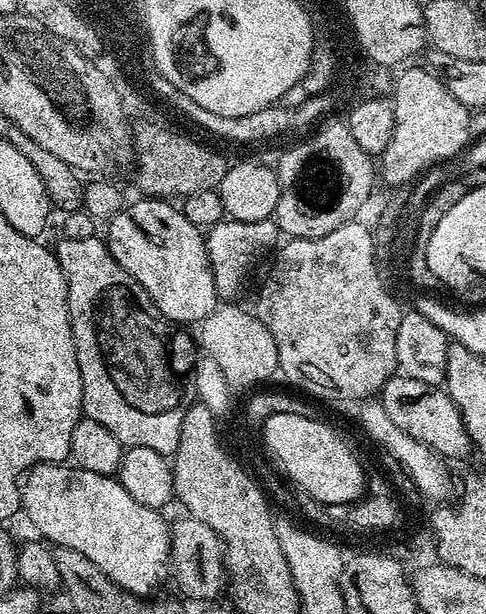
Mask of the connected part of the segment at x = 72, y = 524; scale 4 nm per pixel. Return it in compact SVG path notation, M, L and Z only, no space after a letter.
M40 463L30 468L21 488L21 510L24 515L26 511L31 525L43 535L39 536L51 544L84 554L88 561L99 567L117 587L122 587L135 597L150 597L161 585L162 578L165 575L167 578L168 568L171 566L171 524L162 520L162 511L153 511L148 505L140 505L140 501L134 500L132 493L128 493L128 489L124 489L124 485L119 483L115 476L92 473L77 465Z

